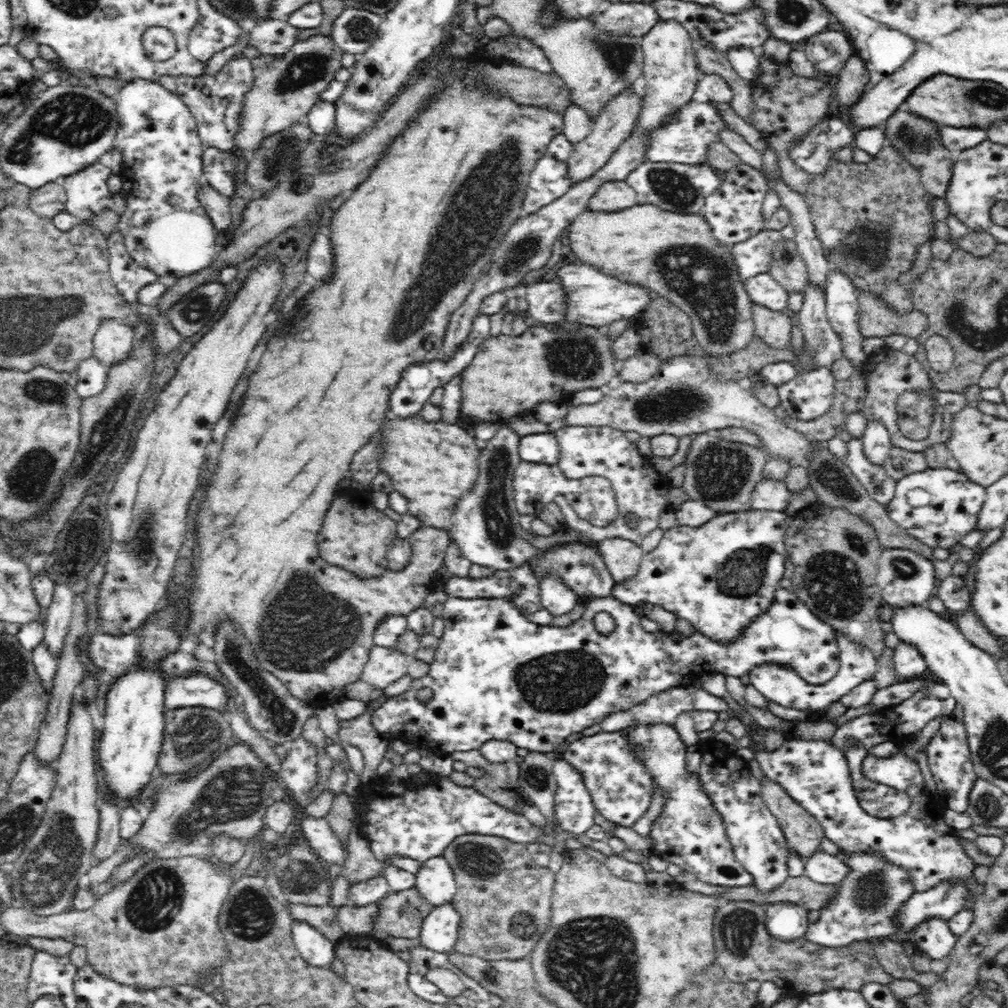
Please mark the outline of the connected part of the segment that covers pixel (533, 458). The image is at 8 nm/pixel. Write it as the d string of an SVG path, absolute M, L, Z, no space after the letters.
M553 432L522 436L518 446L518 455L527 463L556 465L562 456L562 450Z

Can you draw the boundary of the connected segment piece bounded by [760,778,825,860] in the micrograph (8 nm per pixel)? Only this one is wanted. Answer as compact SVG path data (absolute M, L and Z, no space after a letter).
M766 778L760 782L760 796L770 812L777 817L789 849L805 860L810 858L814 852L821 849L820 842L825 836L822 825L778 783Z

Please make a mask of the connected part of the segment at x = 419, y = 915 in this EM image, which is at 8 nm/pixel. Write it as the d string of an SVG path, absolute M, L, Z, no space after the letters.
M414 886L406 890L399 890L393 894L386 893L384 898L378 902L380 908L378 909L378 918L374 922L373 935L378 936L379 939L384 939L386 936L393 936L394 938L419 938L422 924L426 920L426 916L431 911L431 904L426 902Z

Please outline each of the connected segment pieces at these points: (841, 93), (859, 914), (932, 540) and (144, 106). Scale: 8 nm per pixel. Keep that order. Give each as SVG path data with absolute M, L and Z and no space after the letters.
M853 54L838 73L838 82L834 89L834 99L840 107L854 106L860 100L866 83L869 81L869 69L865 61Z
M874 849L862 852L840 852L840 858L847 866L847 874L836 884L834 896L824 906L824 916L815 924L809 924L804 940L823 947L846 947L850 943L872 942L872 938L883 941L900 930L892 924L892 916L898 912L900 926L901 908L910 897L917 894L912 876L901 865L892 864Z
M928 468L897 480L894 498L887 504L887 513L895 523L906 529L910 536L920 542L931 546L931 548L940 546L940 548L949 549L960 543L966 534L977 528L978 515L985 500L985 487L976 484L964 473L947 468Z
M144 79L128 81L115 94L120 124L117 128L117 147L122 153L120 178L124 183L120 194L126 199L126 210L119 216L117 230L124 237L126 250L142 267L158 276L180 278L210 266L221 250L221 236L201 206L198 194L203 179L204 143L190 109L177 93L170 92L157 82Z

